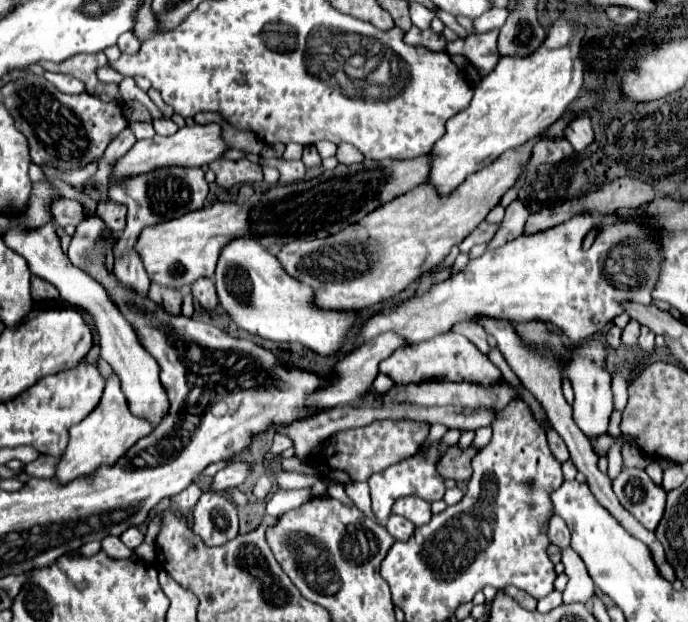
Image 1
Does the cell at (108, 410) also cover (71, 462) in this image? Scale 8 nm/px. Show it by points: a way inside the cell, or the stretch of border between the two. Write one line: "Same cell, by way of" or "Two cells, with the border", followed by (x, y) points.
Same cell, by way of (108, 440), (95, 445)

